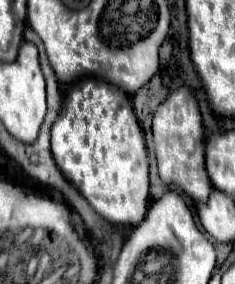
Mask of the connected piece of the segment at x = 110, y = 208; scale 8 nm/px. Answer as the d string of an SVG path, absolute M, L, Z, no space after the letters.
M97 78L75 82L51 128L51 154L63 176L111 224L137 226L149 208L149 160L125 92Z

